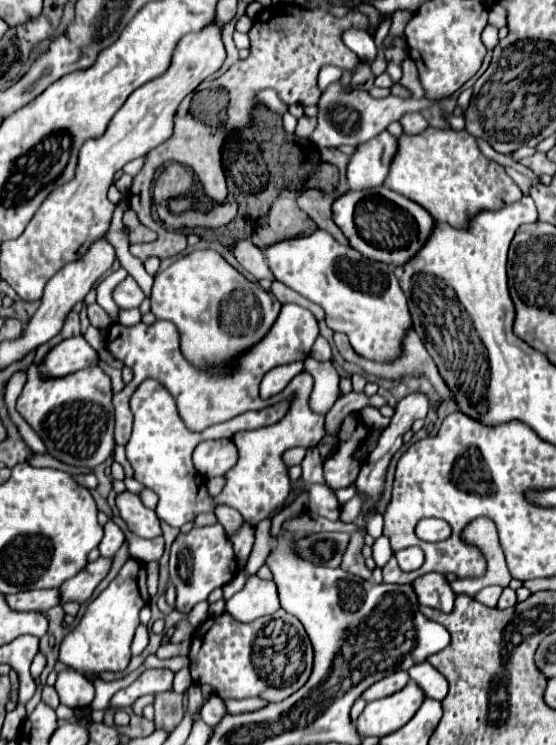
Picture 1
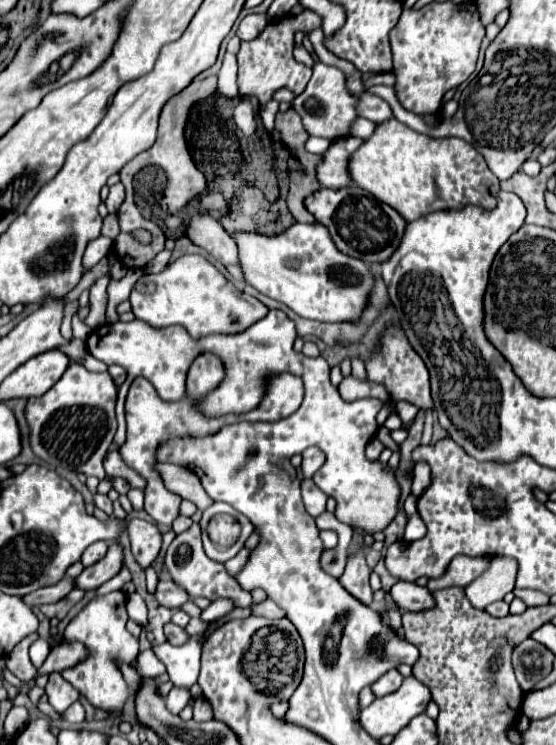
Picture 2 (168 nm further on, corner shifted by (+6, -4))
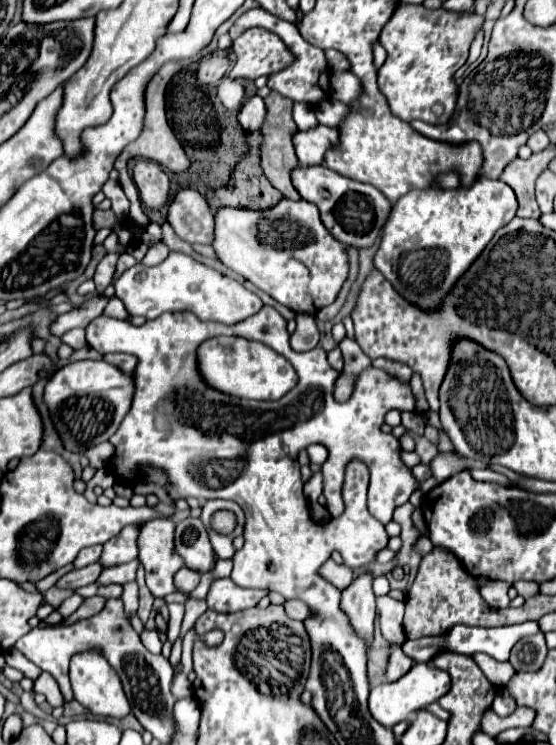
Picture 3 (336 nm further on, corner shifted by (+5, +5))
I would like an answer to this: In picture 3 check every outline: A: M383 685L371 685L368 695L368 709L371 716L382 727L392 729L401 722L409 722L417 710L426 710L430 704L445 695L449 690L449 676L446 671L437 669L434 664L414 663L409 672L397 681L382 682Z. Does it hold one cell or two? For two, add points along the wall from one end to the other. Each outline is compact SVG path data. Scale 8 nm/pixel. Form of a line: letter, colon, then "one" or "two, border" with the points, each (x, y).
A: one

